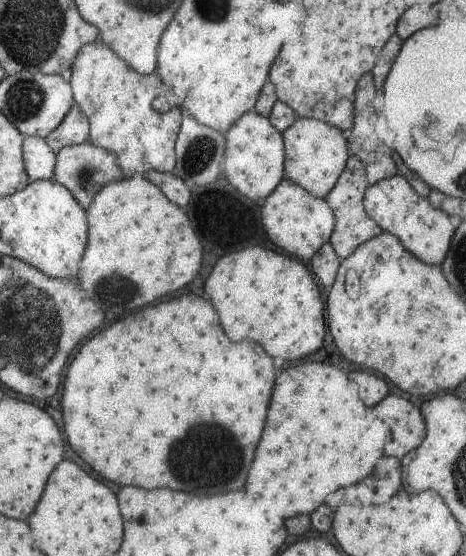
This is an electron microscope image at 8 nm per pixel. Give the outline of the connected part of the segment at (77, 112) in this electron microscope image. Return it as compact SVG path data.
M77 103L66 114L62 124L44 139L56 154L66 146L84 143L90 138L90 124L87 115Z

